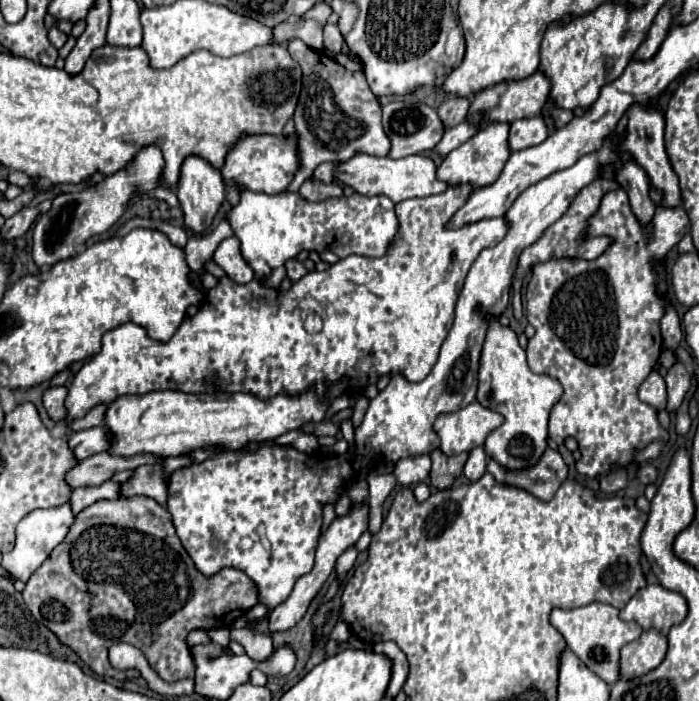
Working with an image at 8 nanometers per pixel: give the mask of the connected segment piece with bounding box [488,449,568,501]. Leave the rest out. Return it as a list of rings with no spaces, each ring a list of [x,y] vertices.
[[[546,449],[542,459],[538,461],[536,467],[524,469],[524,471],[506,471],[502,469],[496,461],[488,461],[488,471],[496,477],[496,481],[520,487],[530,491],[542,501],[550,501],[558,487],[566,481],[568,477],[568,467],[558,451]]]

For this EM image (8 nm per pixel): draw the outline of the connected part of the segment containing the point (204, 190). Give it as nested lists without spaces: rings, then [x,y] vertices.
[[[198,155],[186,157],[184,163],[182,163],[182,169],[180,169],[178,199],[182,203],[186,227],[190,227],[194,233],[204,233],[210,227],[210,223],[212,223],[216,211],[220,209],[222,201],[226,199],[226,185],[224,185],[220,169],[212,167],[206,159],[202,159]]]

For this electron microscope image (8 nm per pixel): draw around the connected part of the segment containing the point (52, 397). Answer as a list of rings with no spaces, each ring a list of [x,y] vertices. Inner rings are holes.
[[[66,387],[46,389],[46,393],[44,393],[44,407],[46,407],[46,411],[48,411],[52,421],[64,421],[66,419],[64,399],[66,399]]]

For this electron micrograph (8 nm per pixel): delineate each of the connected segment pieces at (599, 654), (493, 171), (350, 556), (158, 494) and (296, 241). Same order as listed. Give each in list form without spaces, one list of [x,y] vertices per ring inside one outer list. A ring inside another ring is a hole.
[[[590,603],[586,607],[578,609],[554,609],[550,615],[550,623],[562,633],[566,645],[570,651],[574,651],[590,671],[594,671],[602,681],[616,683],[620,679],[618,675],[618,659],[620,649],[628,645],[630,641],[638,639],[642,633],[642,627],[634,621],[622,621],[618,617],[618,609],[608,603]]]
[[[490,123],[482,131],[478,131],[472,139],[462,143],[458,149],[450,151],[442,165],[438,167],[438,179],[446,181],[450,187],[460,185],[460,183],[470,183],[474,187],[486,187],[494,183],[504,169],[508,157],[510,157],[510,147],[508,147],[508,123]]]
[[[350,547],[348,551],[344,551],[344,553],[340,555],[340,559],[338,559],[338,563],[336,563],[336,573],[334,573],[334,577],[336,577],[338,583],[342,583],[342,581],[348,577],[348,573],[352,571],[352,567],[354,567],[354,563],[356,563],[356,557],[358,557],[356,547]]]
[[[142,465],[136,469],[136,475],[122,485],[124,497],[146,495],[160,505],[166,505],[168,485],[162,477],[162,465]]]
[[[240,189],[240,201],[234,205],[226,219],[240,241],[242,257],[256,271],[256,277],[266,277],[272,269],[284,265],[300,251],[332,251],[338,257],[366,255],[382,257],[392,247],[398,235],[398,219],[394,203],[384,197],[332,197],[324,201],[306,201],[298,193],[282,191],[280,195],[254,193]]]

